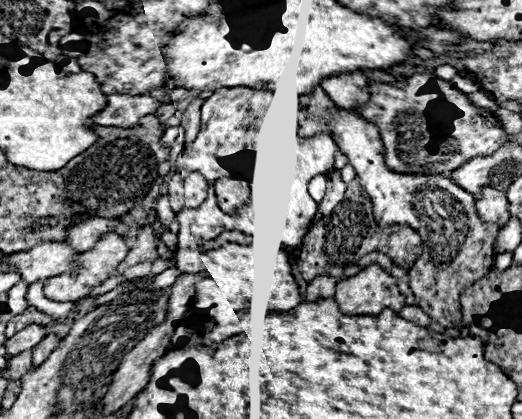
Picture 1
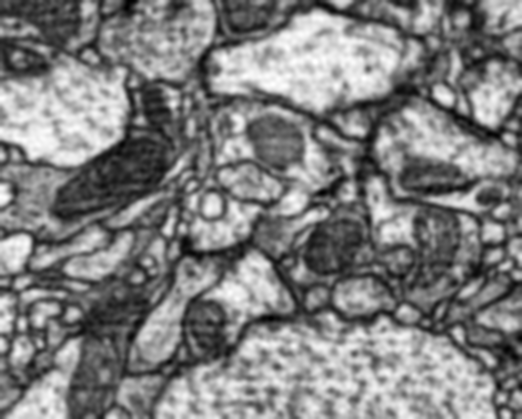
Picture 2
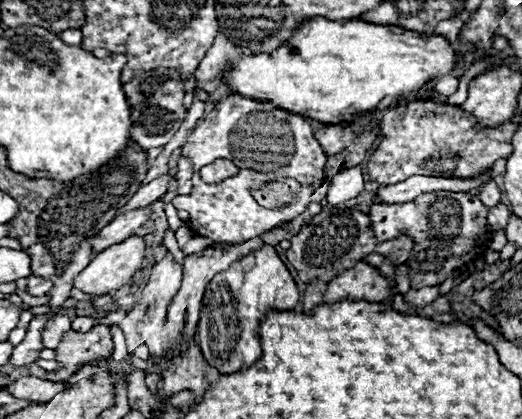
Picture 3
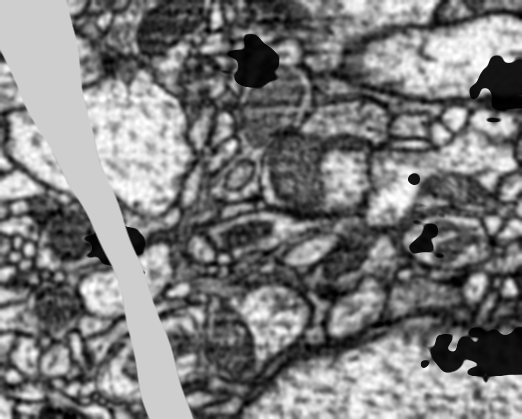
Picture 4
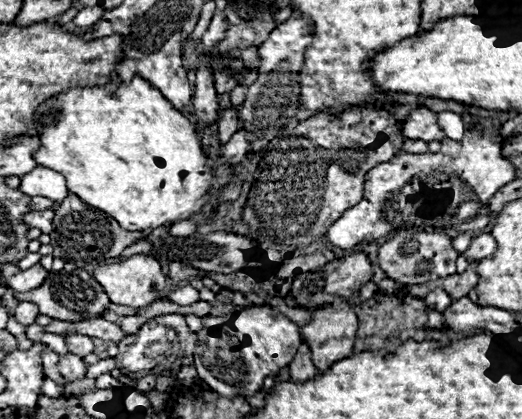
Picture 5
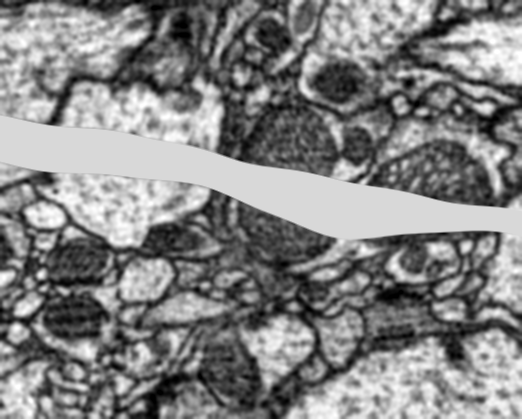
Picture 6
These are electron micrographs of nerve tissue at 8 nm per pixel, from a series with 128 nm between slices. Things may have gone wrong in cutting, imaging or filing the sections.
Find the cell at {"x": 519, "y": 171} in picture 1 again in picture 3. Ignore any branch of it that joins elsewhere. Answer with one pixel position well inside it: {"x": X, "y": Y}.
{"x": 407, "y": 191}

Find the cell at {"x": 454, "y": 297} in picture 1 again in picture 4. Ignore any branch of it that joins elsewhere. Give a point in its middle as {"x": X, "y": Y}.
{"x": 450, "y": 240}

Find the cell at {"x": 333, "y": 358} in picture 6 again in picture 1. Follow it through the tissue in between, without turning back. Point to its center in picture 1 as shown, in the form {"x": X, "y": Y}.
{"x": 366, "y": 295}

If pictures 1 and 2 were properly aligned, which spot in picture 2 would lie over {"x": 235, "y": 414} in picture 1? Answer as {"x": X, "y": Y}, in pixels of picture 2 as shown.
{"x": 253, "y": 411}

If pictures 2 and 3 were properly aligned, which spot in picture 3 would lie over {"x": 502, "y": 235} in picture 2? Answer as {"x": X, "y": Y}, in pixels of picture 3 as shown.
{"x": 503, "y": 213}

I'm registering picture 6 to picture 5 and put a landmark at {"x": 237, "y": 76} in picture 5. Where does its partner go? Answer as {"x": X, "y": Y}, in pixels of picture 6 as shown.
{"x": 255, "y": 37}

